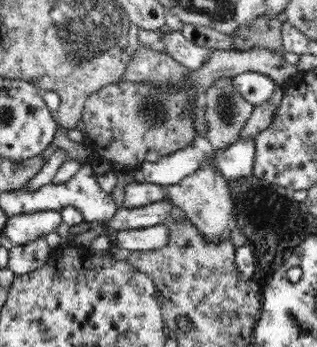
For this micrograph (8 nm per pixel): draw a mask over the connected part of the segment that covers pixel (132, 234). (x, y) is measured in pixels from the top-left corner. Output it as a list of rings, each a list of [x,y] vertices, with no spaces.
[[[165,224],[149,227],[120,230],[116,232],[114,247],[130,251],[153,251],[167,245],[168,229]]]

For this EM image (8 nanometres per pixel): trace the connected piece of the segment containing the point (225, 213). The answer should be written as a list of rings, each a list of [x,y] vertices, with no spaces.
[[[212,159],[200,165],[192,174],[185,176],[178,184],[164,185],[163,190],[165,190],[166,198],[181,208],[184,216],[198,227],[198,231],[202,233],[206,241],[217,243],[230,230],[228,228],[228,220],[232,218],[230,186],[222,177],[222,173],[216,171],[216,165]]]

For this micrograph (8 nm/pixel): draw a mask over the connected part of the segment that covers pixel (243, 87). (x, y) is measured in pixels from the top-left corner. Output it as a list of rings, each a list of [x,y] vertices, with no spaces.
[[[246,71],[232,77],[232,85],[246,101],[256,108],[266,102],[275,91],[275,82],[259,72]]]

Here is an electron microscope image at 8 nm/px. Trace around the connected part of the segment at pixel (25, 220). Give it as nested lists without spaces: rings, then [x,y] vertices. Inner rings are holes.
[[[39,210],[30,214],[17,214],[8,217],[3,234],[10,238],[13,246],[24,246],[37,238],[45,237],[49,232],[56,231],[62,221],[58,210]]]

